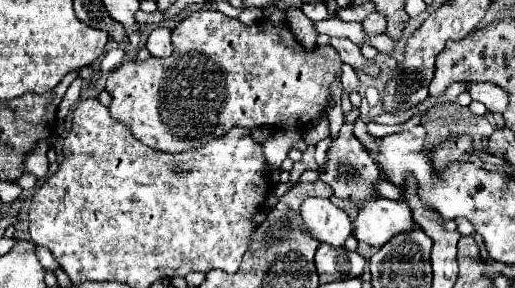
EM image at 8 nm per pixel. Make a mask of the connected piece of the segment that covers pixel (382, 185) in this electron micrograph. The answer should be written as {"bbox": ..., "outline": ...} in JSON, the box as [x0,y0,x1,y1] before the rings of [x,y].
{"bbox":[377,179,403,201],"outline":[[[379,179],[379,183],[377,183],[377,191],[381,193],[381,197],[389,197],[389,199],[393,199],[393,201],[397,201],[397,199],[403,199],[403,195],[401,195],[401,189],[397,189],[393,183],[389,183],[389,181],[383,181],[383,179]]]}

